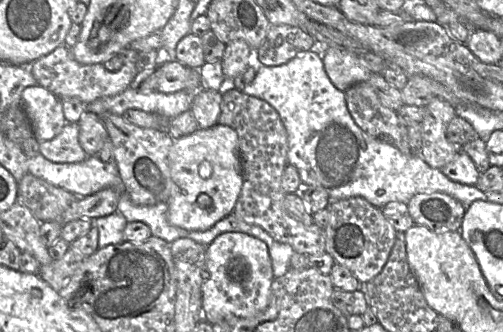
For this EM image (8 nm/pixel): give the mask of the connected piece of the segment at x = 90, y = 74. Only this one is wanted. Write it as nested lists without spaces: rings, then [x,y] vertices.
[[[65,45],[57,47],[50,54],[33,62],[30,70],[38,86],[47,89],[61,100],[74,97],[86,105],[98,98],[121,93],[131,85],[138,73],[135,63],[123,65],[115,72],[108,71],[103,64],[81,64],[74,59],[71,48]]]

